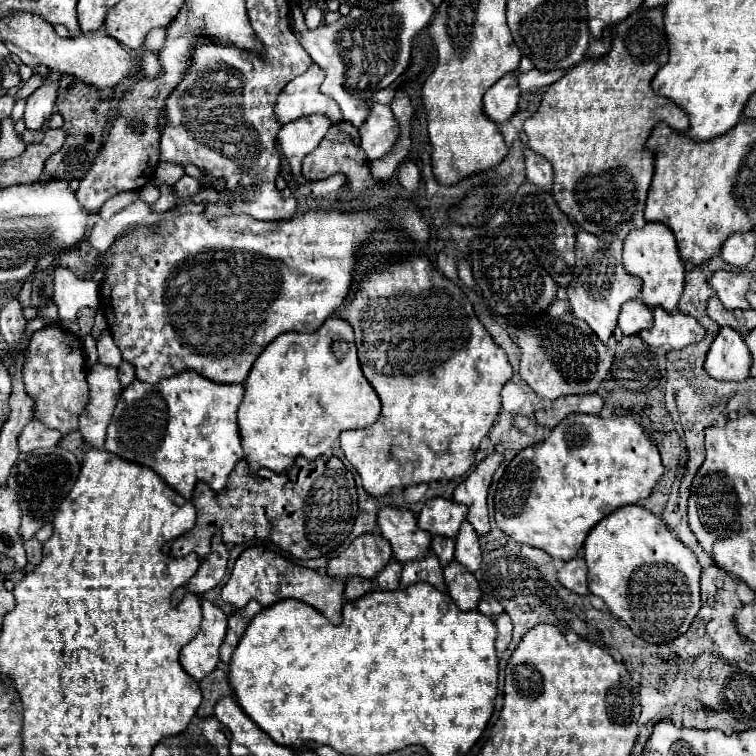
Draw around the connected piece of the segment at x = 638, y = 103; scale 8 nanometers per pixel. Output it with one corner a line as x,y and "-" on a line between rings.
663,6
645,8
621,20
617,26
609,28
611,46
609,52
601,58
585,56
579,64
569,68
565,76
545,88
539,110
525,120
525,134
529,138
529,148
545,156
555,172
553,196
559,208
577,222
583,230
603,238
613,240
625,236
633,228
643,228
643,208
647,190
653,178
655,154
645,146
653,126
659,120
665,120
677,132
689,128
689,116
683,108
671,102
665,96
659,96
651,88
651,80
657,70
667,62
667,34
663,24

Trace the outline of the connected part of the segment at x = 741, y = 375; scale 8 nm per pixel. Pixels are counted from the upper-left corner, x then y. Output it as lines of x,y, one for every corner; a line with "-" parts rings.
723,326
707,352
705,372
715,380
745,380
749,366
751,352
745,340
739,332

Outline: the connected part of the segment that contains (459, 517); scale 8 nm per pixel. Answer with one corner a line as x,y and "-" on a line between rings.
429,498
419,512
419,526
433,536
455,538
459,524
467,516
465,504
455,504
447,498

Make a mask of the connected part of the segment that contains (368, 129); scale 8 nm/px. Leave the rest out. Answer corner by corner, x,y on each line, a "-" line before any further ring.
373,104
371,116
359,128
359,136
361,148
365,150
369,160
385,156
399,136
399,126
393,118
391,108
383,104

